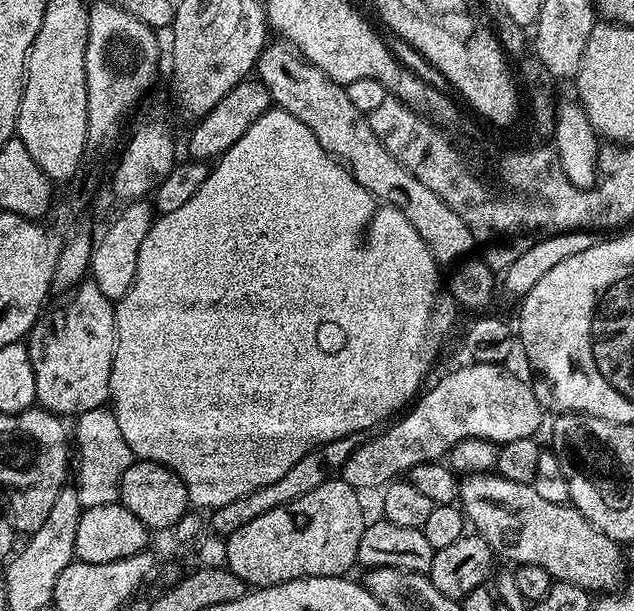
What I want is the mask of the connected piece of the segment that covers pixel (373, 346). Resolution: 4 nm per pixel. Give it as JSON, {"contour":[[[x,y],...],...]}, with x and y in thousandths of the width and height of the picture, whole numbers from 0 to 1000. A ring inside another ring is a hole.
{"contour":[[[429,178],[420,182],[412,191],[405,191],[405,198],[399,198],[399,205],[393,205],[393,211],[380,224],[380,231],[369,234],[353,254],[347,254],[344,260],[338,262],[317,309],[311,309],[311,316],[304,316],[304,322],[298,322],[298,329],[292,329],[292,336],[285,336],[285,342],[273,342],[273,349],[251,352],[243,360],[235,381],[229,385],[229,394],[224,396],[216,419],[213,458],[194,489],[185,496],[181,506],[181,583],[178,584],[178,610],[172,617],[172,630],[175,632],[172,666],[181,676],[186,700],[191,702],[192,714],[202,723],[203,735],[208,736],[213,751],[233,751],[276,771],[279,781],[285,781],[285,787],[292,787],[295,815],[306,828],[309,823],[314,830],[338,833],[349,827],[361,827],[361,820],[374,820],[377,813],[399,807],[399,800],[431,794],[431,787],[440,786],[454,768],[462,768],[462,761],[468,761],[468,755],[475,755],[475,748],[481,748],[481,741],[487,741],[497,732],[532,722],[532,715],[566,712],[579,704],[584,707],[587,702],[609,694],[618,682],[628,681],[662,645],[664,635],[675,625],[674,612],[678,610],[680,599],[685,597],[686,586],[691,584],[692,573],[699,568],[699,553],[711,542],[711,527],[718,522],[716,507],[719,509],[719,504],[715,501],[710,481],[696,473],[694,440],[686,430],[683,414],[677,414],[670,394],[664,394],[664,381],[658,381],[658,375],[651,375],[651,368],[645,368],[645,362],[639,362],[639,355],[631,345],[599,332],[591,321],[584,319],[579,308],[569,304],[539,267],[516,252],[513,242],[500,231],[500,224],[494,224],[489,211],[475,205],[475,198],[468,198],[468,191],[462,191],[462,185]]]}

